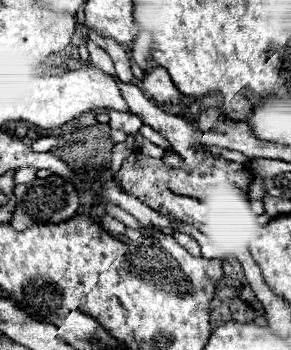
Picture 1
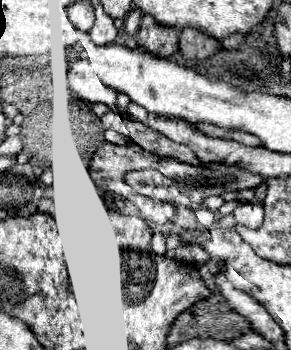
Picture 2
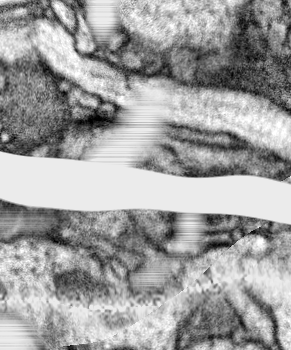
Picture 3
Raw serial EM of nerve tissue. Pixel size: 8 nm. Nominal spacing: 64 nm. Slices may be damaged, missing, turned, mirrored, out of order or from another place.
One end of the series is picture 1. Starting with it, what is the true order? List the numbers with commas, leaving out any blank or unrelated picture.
1, 3, 2

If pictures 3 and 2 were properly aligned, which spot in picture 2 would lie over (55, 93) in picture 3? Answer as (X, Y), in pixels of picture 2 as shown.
(88, 118)

